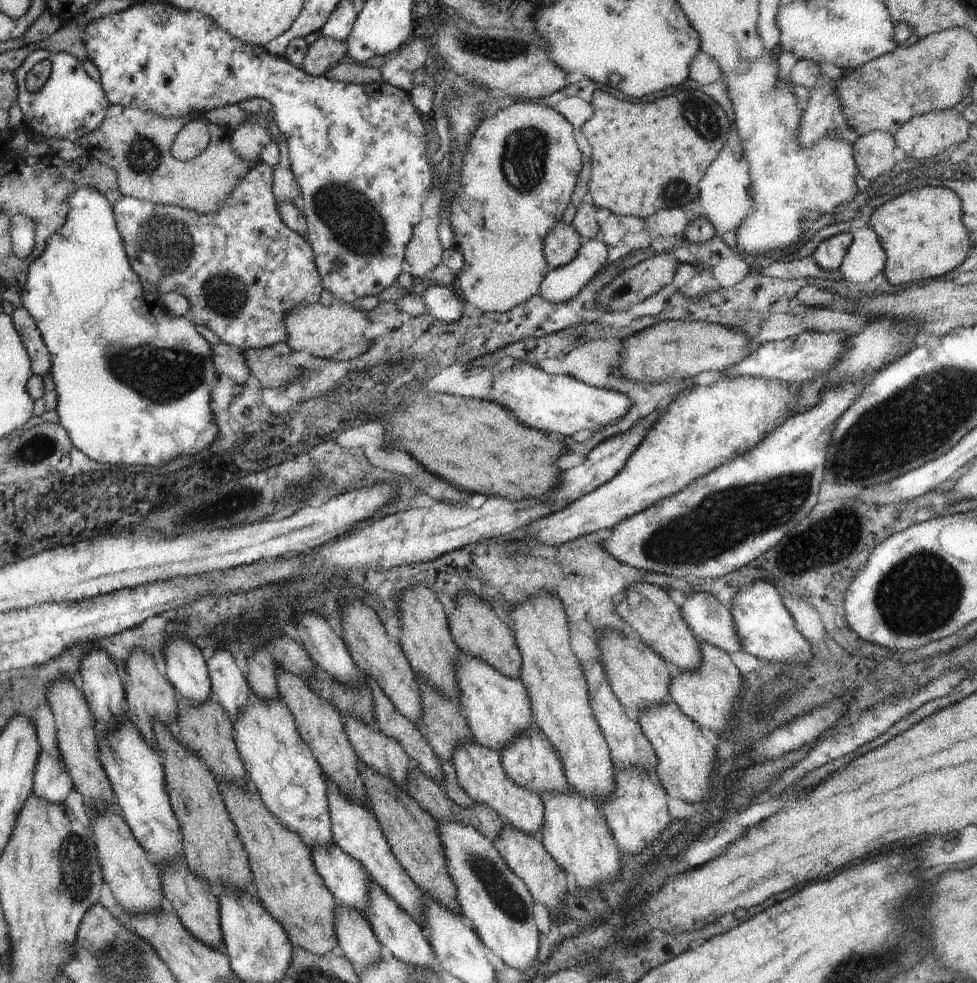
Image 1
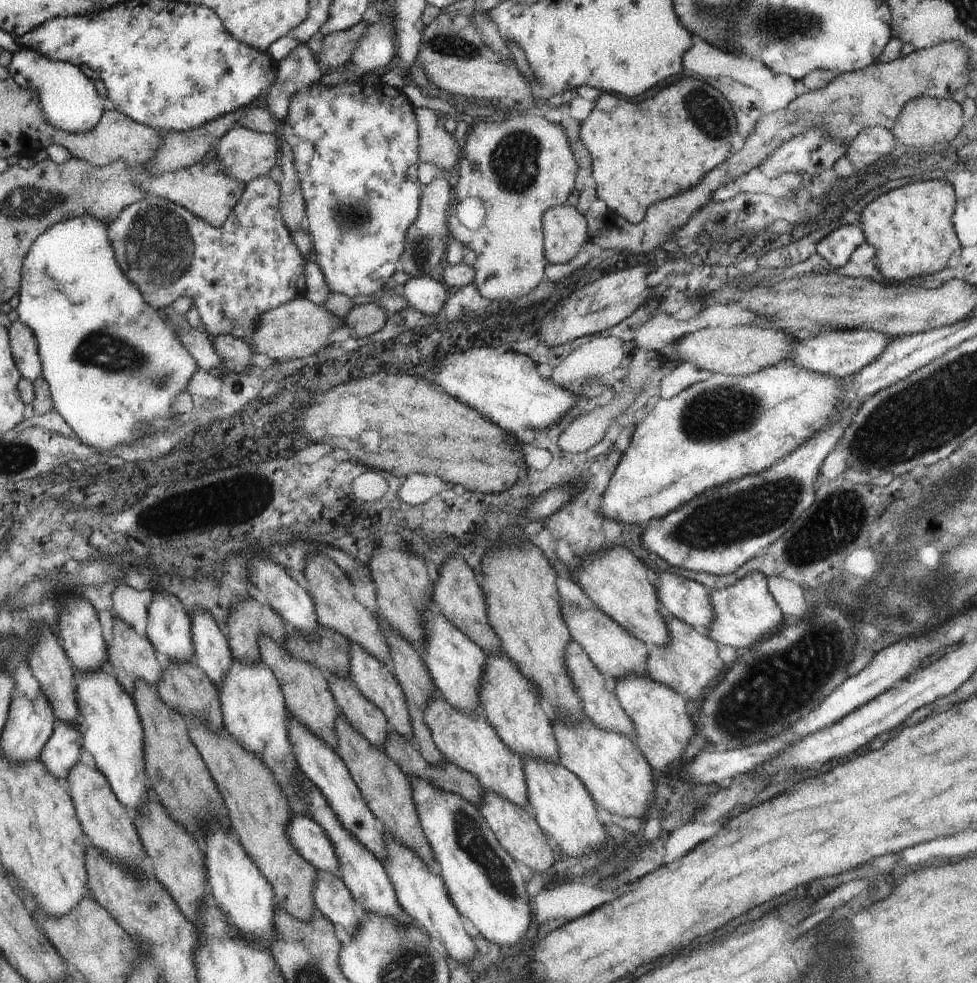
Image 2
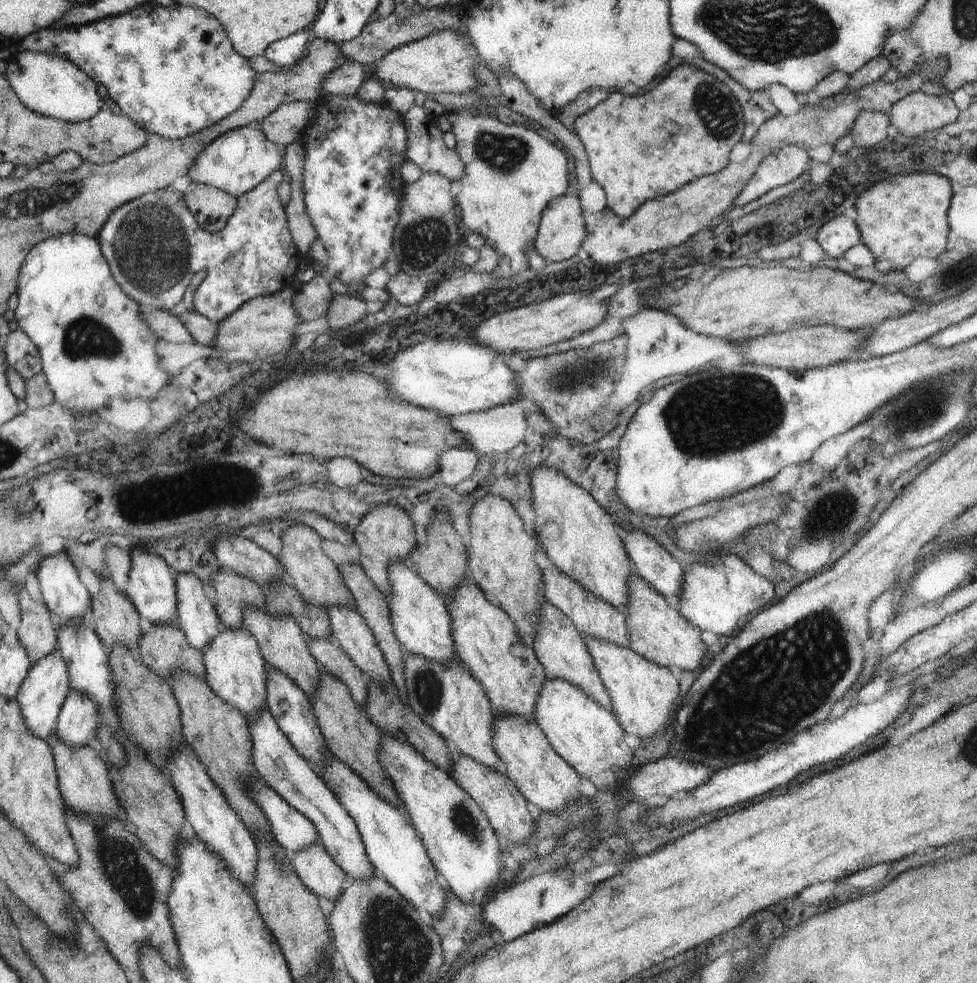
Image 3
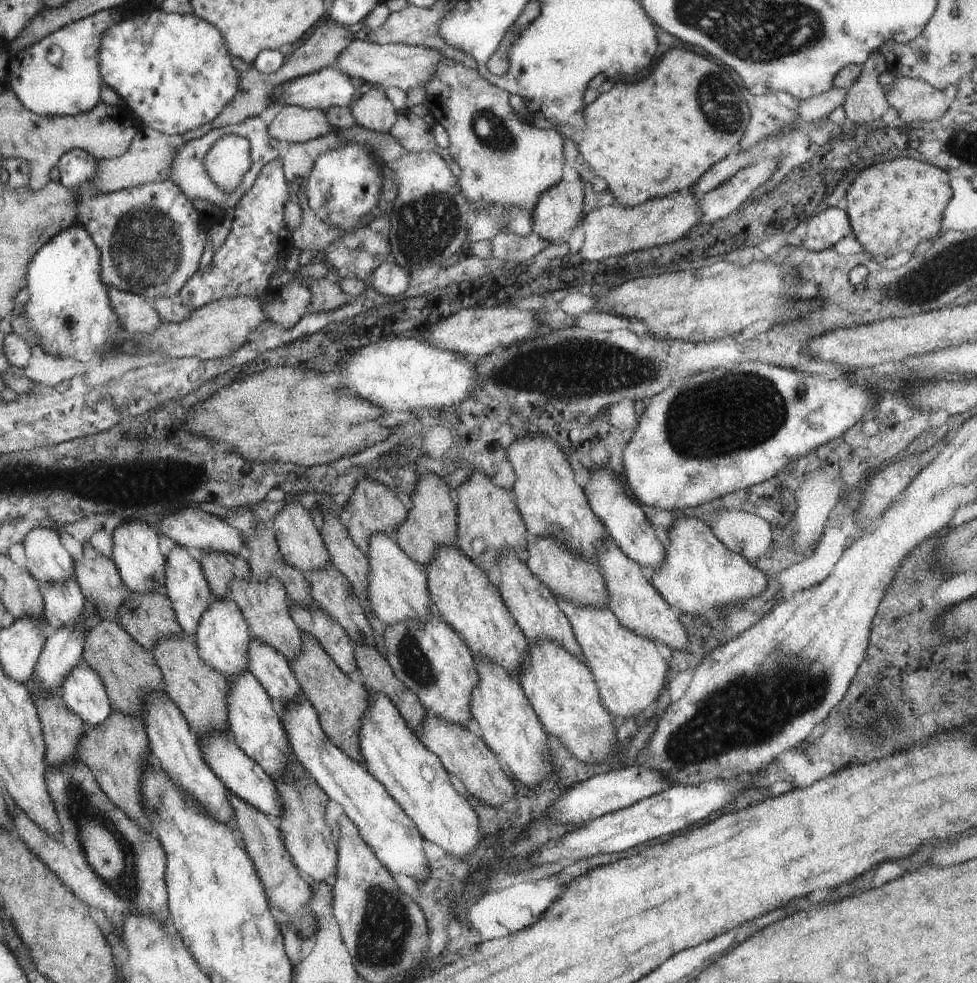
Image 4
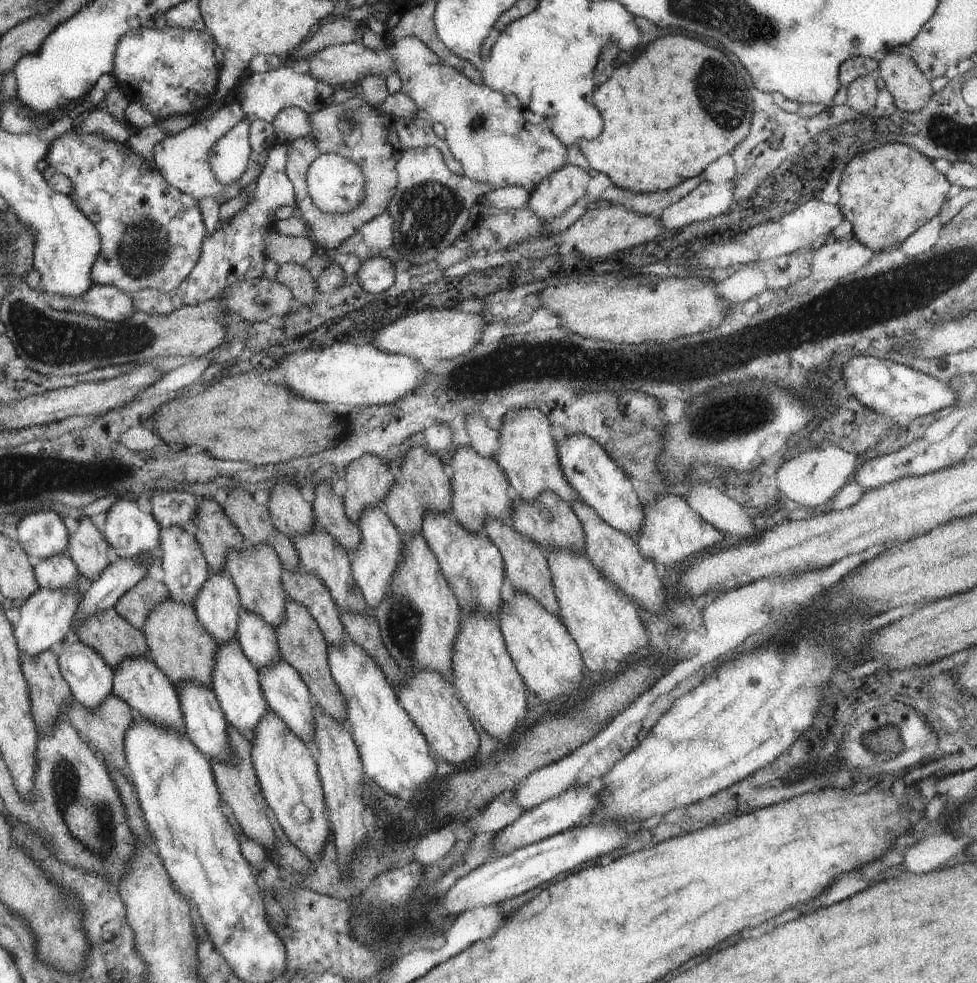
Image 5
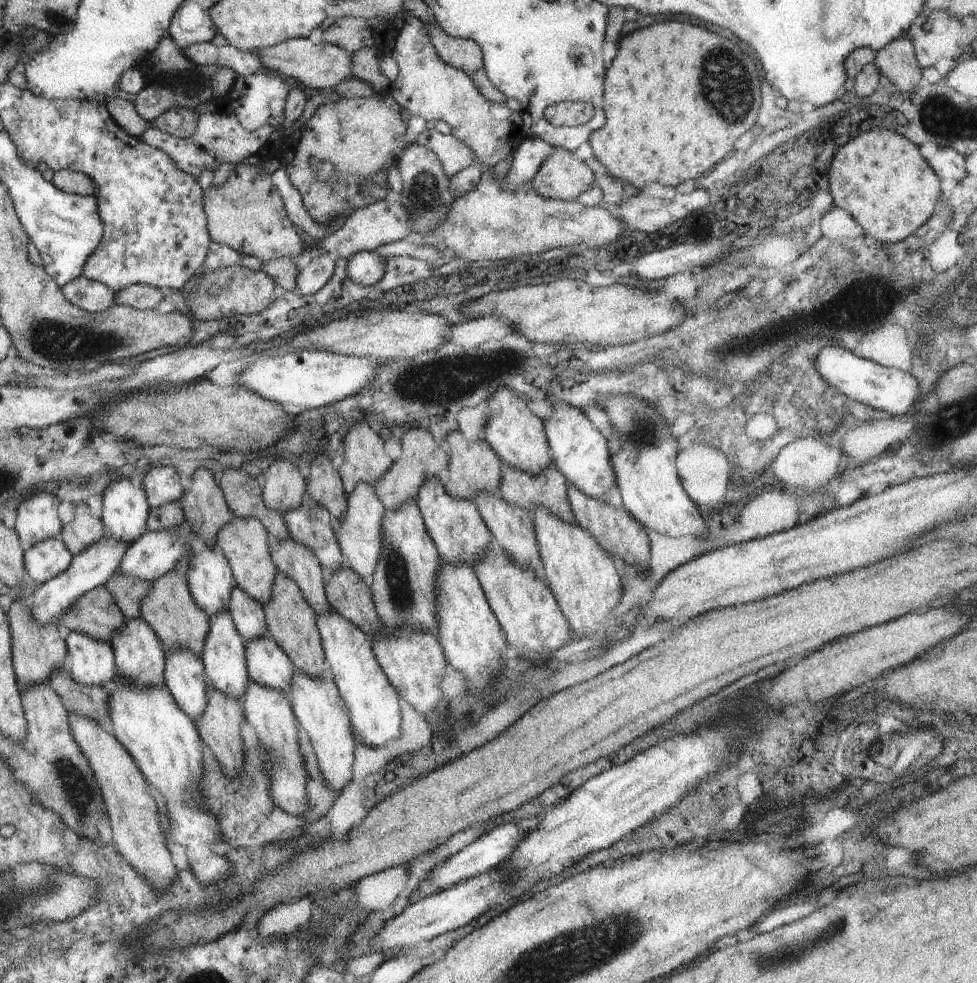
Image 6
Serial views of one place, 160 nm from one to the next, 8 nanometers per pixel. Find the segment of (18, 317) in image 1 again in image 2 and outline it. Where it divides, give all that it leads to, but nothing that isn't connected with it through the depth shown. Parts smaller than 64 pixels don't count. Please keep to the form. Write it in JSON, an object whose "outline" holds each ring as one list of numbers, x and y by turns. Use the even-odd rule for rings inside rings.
{"outline":[[19,320,12,322,7,331,12,358,21,376,34,382,41,376,43,366,33,332]]}

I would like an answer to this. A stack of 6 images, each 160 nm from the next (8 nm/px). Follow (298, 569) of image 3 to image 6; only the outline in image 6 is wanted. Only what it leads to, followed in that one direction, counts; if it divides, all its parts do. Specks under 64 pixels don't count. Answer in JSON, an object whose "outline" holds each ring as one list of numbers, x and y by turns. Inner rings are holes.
{"outline":[[277,458,271,462,264,474,263,501,268,508,283,512,298,508,306,492,306,481,298,467,291,461]]}

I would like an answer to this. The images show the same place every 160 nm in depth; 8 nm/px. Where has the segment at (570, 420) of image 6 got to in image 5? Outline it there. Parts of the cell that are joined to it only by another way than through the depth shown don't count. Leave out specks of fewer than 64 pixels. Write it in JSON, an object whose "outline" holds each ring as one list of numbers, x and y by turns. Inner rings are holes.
{"outline":[[584,433,564,435,560,442,556,442,556,450,560,468,575,494,612,528,634,538,642,526,643,510,630,479,596,439]]}

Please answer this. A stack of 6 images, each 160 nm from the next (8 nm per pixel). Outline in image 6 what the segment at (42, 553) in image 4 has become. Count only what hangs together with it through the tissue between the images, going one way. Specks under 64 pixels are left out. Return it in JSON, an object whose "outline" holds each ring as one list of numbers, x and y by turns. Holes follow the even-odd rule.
{"outline":[[38,491,16,506,14,529,24,551,47,538,60,537,63,524,58,517,58,505,52,493]]}

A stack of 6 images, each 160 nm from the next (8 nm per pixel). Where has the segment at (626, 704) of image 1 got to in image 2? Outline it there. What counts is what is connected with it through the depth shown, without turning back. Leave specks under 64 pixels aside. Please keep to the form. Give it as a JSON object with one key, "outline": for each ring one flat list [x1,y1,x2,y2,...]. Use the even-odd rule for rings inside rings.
{"outline":[[562,600,560,607,572,639,586,652,586,656,592,660,592,664,609,683,627,674,648,675,648,664,646,664,648,648,638,638,629,634,618,622,597,607,584,609]]}

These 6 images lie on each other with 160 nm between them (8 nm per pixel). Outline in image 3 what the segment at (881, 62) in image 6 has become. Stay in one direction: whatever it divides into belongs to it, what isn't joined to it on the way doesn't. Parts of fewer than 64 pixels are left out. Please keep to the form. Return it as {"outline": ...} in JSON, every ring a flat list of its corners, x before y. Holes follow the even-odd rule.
{"outline":[[918,90,897,100,890,109,891,124,904,136,920,136,952,124,960,110,952,96,926,94]]}

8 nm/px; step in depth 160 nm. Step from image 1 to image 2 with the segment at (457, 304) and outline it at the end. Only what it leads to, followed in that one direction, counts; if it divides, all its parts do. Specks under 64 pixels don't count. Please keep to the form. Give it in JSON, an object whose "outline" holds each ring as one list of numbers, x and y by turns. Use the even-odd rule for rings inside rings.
{"outline":[[430,276,411,277,403,286,402,297,407,300,408,306,427,315,435,315,450,294,441,283]]}

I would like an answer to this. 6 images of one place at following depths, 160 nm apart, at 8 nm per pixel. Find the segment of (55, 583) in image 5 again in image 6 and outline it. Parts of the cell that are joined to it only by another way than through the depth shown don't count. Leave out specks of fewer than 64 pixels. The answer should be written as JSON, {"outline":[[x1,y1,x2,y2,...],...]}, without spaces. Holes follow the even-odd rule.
{"outline":[[50,537,27,548,23,559,32,580,44,584,70,566,73,554,59,538]]}

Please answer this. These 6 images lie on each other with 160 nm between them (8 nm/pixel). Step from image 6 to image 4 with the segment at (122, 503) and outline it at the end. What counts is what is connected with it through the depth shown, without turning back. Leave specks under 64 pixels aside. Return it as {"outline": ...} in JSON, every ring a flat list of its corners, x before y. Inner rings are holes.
{"outline":[[144,522,121,523,113,532,114,550,112,560,118,568,123,584,132,593,158,591,165,595,165,556,159,545,159,534]]}

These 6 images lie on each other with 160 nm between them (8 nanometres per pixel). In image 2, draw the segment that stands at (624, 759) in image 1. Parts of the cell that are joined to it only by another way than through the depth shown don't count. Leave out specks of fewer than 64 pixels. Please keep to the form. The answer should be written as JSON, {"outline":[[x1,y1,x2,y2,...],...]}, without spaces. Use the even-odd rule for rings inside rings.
{"outline":[[573,639,566,646,566,672,568,672,579,699,582,701,585,716,594,721,594,724,597,724,601,729,622,733,633,742,635,730,630,718,622,710,619,700,610,688,609,682,598,672,598,668,592,664,592,660,586,656,586,652]]}

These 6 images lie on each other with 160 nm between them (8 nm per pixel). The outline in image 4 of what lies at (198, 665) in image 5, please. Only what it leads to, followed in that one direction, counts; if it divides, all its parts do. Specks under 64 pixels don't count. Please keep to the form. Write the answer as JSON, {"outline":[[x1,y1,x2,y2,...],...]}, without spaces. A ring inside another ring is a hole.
{"outline":[[187,632,170,635,157,640,151,648,162,673,162,690,185,716,196,738,210,731,228,731,226,695,230,690,229,680,221,672,206,664,198,654,196,639]]}

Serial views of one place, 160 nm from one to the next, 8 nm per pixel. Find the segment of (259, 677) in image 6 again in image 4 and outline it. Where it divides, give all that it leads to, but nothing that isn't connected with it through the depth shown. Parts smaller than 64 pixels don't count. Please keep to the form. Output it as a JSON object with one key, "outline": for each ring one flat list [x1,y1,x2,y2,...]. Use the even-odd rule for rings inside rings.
{"outline":[[300,693,297,699,285,704,285,707,278,706,279,718,285,728,290,747,295,757,302,763,302,766,311,774,315,783,326,793,330,800,335,800,344,809,344,814,354,823,362,840,374,851,378,860,390,871,392,877,395,874,406,874,411,876,417,883,425,883,431,875,427,865,427,856,424,854,422,845,426,841,420,834,418,827,411,818,400,808,400,805,390,796,385,786,378,782,358,761,350,758,344,751,341,751,326,736,318,713,314,710,309,699,304,693]]}

